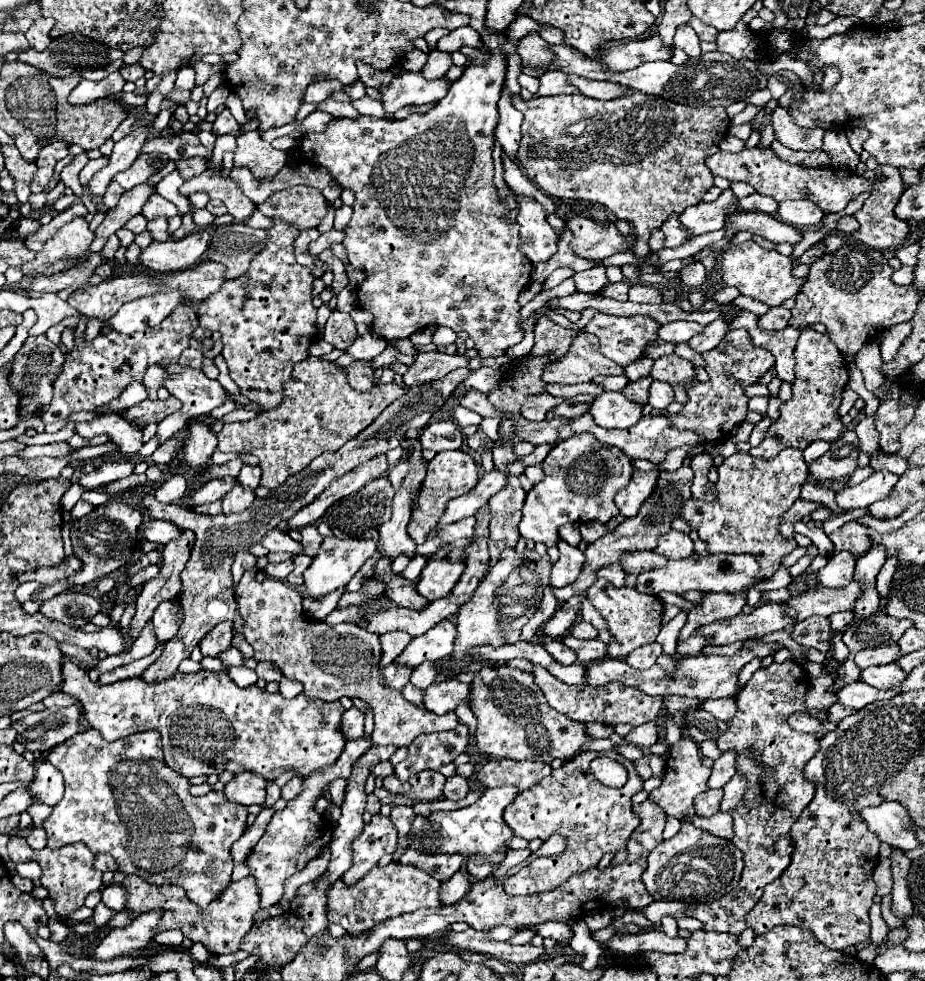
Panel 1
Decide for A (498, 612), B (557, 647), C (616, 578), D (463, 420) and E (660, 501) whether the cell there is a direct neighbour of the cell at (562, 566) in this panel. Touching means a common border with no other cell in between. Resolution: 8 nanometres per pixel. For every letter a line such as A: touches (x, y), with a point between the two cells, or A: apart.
A: touches (550, 574)
B: apart
C: apart
D: apart
E: touches (577, 576)

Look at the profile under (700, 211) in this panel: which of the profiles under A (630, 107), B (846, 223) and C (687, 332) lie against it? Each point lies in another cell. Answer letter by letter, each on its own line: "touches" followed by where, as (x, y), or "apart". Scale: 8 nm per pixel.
A: touches (690, 206)
B: apart
C: apart

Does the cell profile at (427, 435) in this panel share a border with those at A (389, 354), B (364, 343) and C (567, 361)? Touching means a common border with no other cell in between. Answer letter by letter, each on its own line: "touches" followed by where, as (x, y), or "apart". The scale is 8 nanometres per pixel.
A: apart
B: apart
C: apart

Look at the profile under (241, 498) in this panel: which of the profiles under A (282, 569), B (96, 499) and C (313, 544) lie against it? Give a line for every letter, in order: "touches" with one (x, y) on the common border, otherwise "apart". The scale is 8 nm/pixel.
A: apart
B: apart
C: apart

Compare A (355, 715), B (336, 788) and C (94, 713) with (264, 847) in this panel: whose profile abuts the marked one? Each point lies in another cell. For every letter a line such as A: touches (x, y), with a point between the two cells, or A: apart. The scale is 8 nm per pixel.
A: touches (356, 739)
B: touches (334, 779)
C: touches (328, 765)

